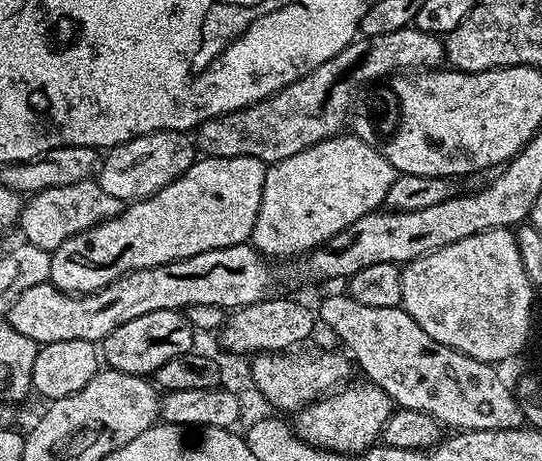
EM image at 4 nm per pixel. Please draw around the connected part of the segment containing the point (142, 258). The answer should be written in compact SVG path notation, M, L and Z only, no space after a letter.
M131 202L126 205L122 215L67 239L55 252L50 253L49 280L57 289L69 295L87 296L102 291L130 272L165 266L205 254L206 251L245 243L243 208L139 208L135 202Z

